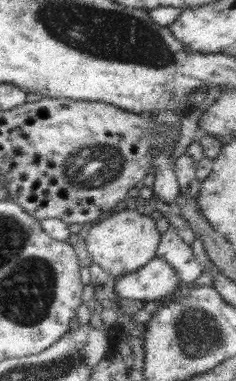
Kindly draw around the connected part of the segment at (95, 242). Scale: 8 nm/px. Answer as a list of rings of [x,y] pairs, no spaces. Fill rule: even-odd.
[[[126,208],[93,226],[84,240],[92,263],[99,264],[105,272],[118,279],[139,271],[158,257],[162,234],[151,215]]]

